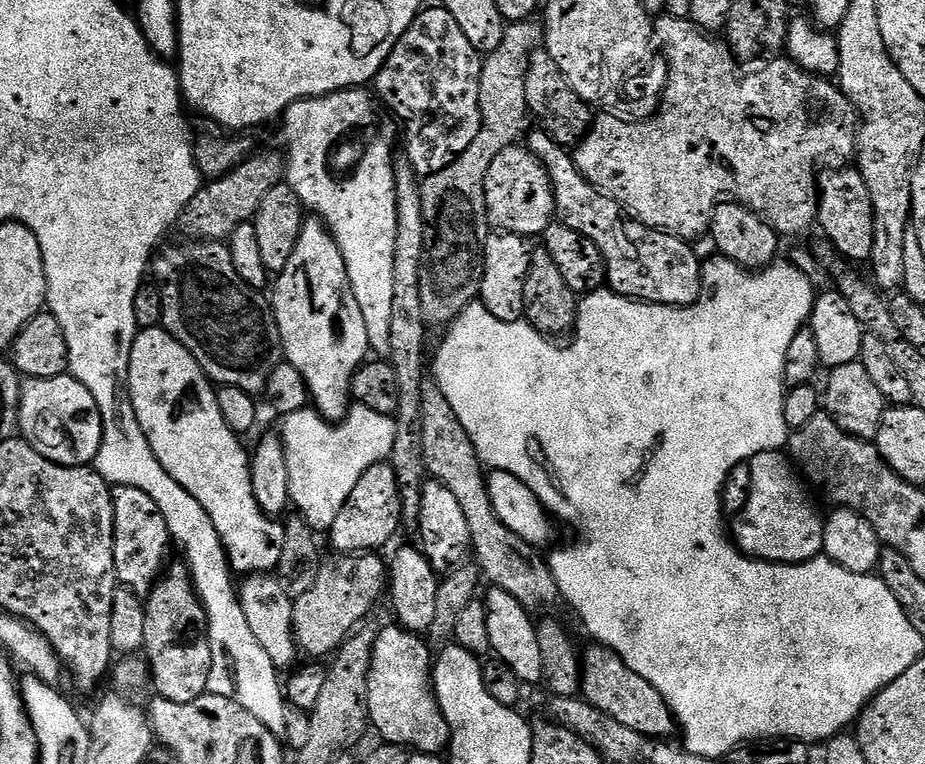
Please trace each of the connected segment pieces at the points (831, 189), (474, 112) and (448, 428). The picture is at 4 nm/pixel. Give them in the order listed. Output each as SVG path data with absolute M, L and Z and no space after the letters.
M855 167L845 172L821 171L818 176L818 195L818 228L828 235L829 242L848 260L871 261L874 250L874 202L860 171Z
M443 6L425 7L414 18L414 22L398 38L392 53L386 58L382 70L376 75L375 95L379 103L389 108L404 123L404 148L408 151L406 160L420 178L433 176L438 170L450 166L474 138L480 129L480 79L484 65L481 53L470 46L470 38L458 27L454 14Z
M428 386L424 389L422 454L427 475L450 489L462 506L466 526L470 526L472 535L470 548L483 579L491 587L506 590L506 594L518 598L520 605L530 614L554 607L556 600L558 604L561 595L554 574L548 568L547 559L543 555L540 557L536 553L539 551L533 545L522 542L522 538L518 538L518 534L514 534L514 530L506 527L502 518L494 514L494 506L488 497L485 465L480 463L474 450L474 442L470 442L470 434L462 430L462 422L458 422L450 402L439 386Z

